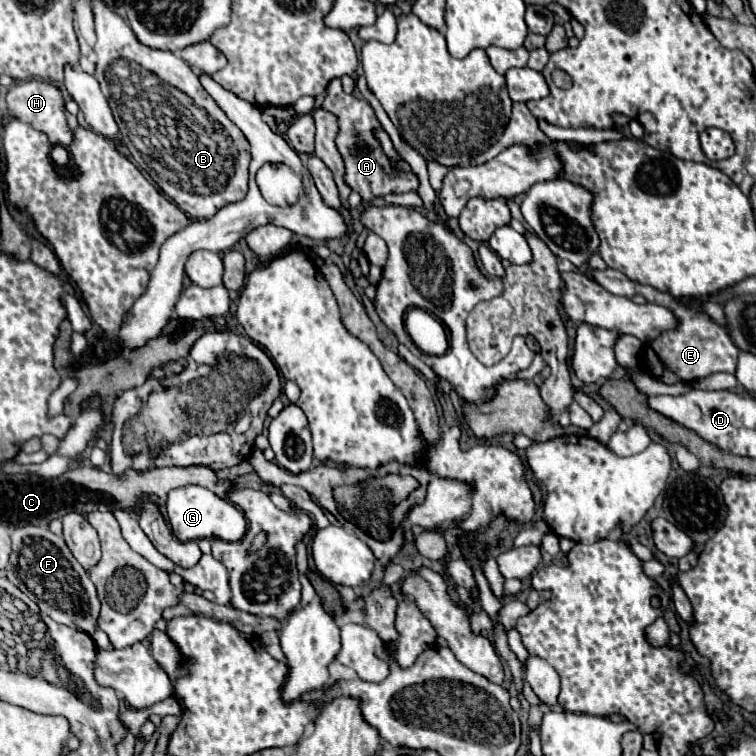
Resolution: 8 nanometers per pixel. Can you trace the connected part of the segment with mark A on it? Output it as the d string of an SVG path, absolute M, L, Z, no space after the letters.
M334 78L328 86L328 94L320 106L322 110L330 112L336 116L338 120L338 136L336 136L336 146L338 152L344 160L344 182L362 196L364 202L370 202L378 196L386 196L392 192L410 192L418 188L418 176L412 174L410 170L400 170L394 168L390 158L384 154L384 148L380 144L380 140L376 138L376 130L382 128L382 124L378 122L372 106L364 100L364 98L356 98L350 94L342 92L342 82L338 78Z

